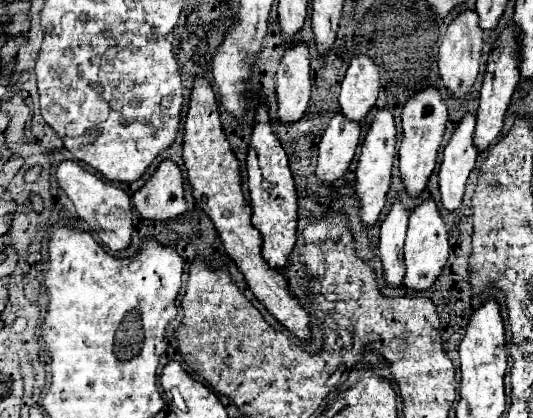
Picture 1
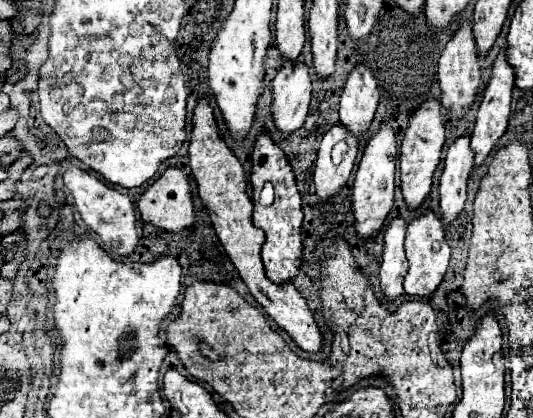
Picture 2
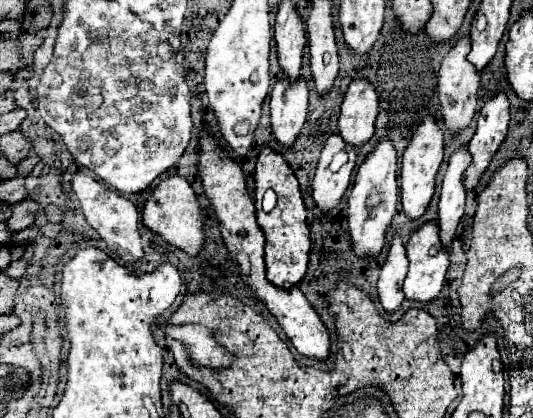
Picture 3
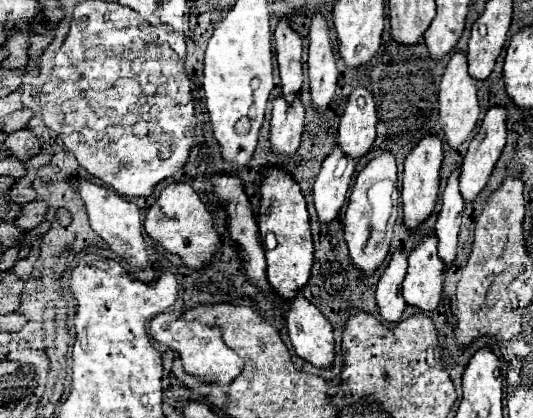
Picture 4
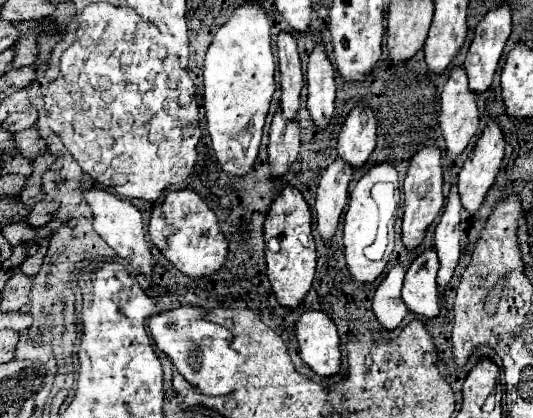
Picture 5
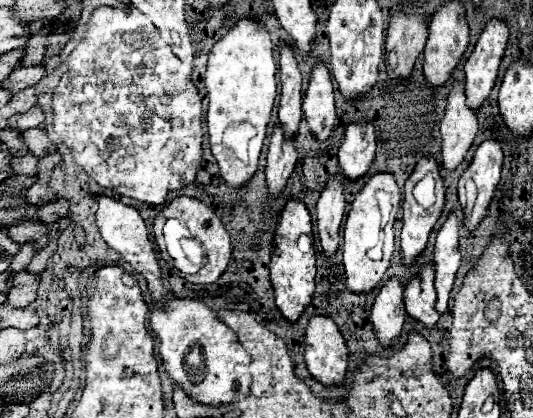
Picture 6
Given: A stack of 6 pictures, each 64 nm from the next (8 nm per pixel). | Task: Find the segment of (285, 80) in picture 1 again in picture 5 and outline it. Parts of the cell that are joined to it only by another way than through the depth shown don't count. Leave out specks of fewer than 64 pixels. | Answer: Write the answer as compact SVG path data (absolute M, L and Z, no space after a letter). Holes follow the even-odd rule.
M278 110L270 126L270 144L268 144L268 164L272 180L282 178L290 170L292 162L298 158L298 150L300 150L298 120L286 124L286 120L280 116Z

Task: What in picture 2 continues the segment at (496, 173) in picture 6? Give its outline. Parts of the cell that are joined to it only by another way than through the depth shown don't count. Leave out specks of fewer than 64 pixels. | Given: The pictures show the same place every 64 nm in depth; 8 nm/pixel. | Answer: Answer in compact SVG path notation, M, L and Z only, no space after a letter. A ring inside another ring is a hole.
M502 52L496 62L494 62L494 70L492 70L492 78L490 78L490 84L484 92L484 100L480 104L480 110L478 110L478 116L476 116L476 126L474 126L474 132L470 136L470 148L474 150L474 166L480 166L490 150L496 146L496 142L500 140L500 136L506 132L506 126L508 126L508 118L510 118L510 96L512 96L512 88L514 88L514 70L512 66L508 64L506 60L506 52Z

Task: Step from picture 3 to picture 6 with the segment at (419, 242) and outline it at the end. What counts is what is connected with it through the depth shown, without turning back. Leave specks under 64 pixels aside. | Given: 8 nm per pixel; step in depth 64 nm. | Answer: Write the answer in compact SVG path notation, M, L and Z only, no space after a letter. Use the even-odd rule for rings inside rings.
M426 264L422 274L412 278L404 288L404 304L410 318L422 322L426 328L434 328L440 314L436 312L436 290L434 290L434 264Z

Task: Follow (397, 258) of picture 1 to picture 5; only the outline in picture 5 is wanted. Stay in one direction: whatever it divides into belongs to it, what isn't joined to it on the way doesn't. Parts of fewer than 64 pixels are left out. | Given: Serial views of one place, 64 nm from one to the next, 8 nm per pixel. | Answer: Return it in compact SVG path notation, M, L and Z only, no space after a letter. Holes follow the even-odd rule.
M394 266L382 284L378 286L374 300L372 300L372 312L376 314L380 326L384 330L396 330L404 316L408 314L408 308L400 296L402 290L402 280L404 280L404 268Z

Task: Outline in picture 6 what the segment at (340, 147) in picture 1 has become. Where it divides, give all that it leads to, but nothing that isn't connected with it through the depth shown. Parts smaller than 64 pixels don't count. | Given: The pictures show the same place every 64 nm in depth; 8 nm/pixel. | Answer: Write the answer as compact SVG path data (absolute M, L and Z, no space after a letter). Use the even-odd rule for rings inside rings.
M344 176L332 178L322 192L318 204L316 204L316 216L318 216L318 238L320 238L320 250L324 258L332 258L340 244L340 224L344 218Z

